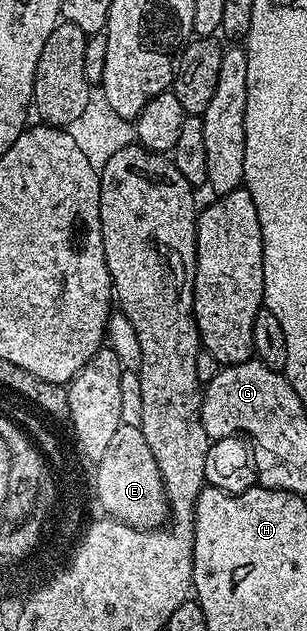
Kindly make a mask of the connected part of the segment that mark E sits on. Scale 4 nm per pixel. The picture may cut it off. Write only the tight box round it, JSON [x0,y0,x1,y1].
[99,423,170,531]

